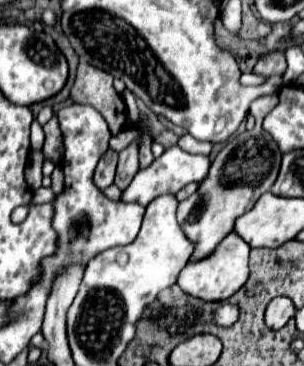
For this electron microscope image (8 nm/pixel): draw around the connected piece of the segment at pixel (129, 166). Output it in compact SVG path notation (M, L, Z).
M137 137L135 141L131 141L131 145L127 145L119 153L119 165L117 165L115 185L121 191L125 187L129 187L129 183L133 181L133 175L139 171L139 143L141 143L141 137Z

